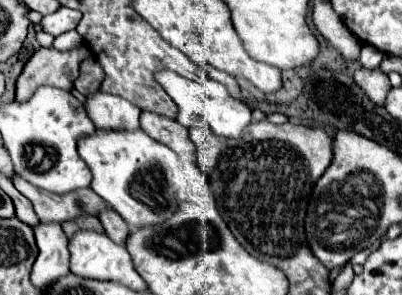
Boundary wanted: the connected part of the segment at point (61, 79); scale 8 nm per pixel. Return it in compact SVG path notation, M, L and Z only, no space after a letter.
M88 46L70 52L60 52L56 48L36 50L16 80L16 100L28 102L34 90L44 84L70 92L78 78L78 66L86 56L90 56Z

